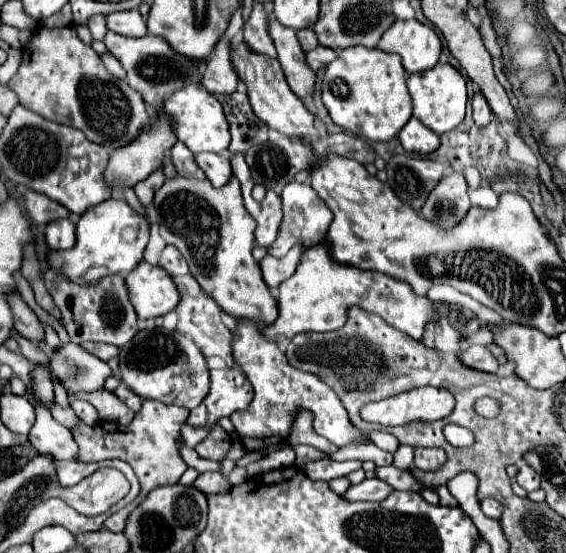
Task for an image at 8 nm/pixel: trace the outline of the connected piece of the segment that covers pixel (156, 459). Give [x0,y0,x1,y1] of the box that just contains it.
[72,400,190,532]

